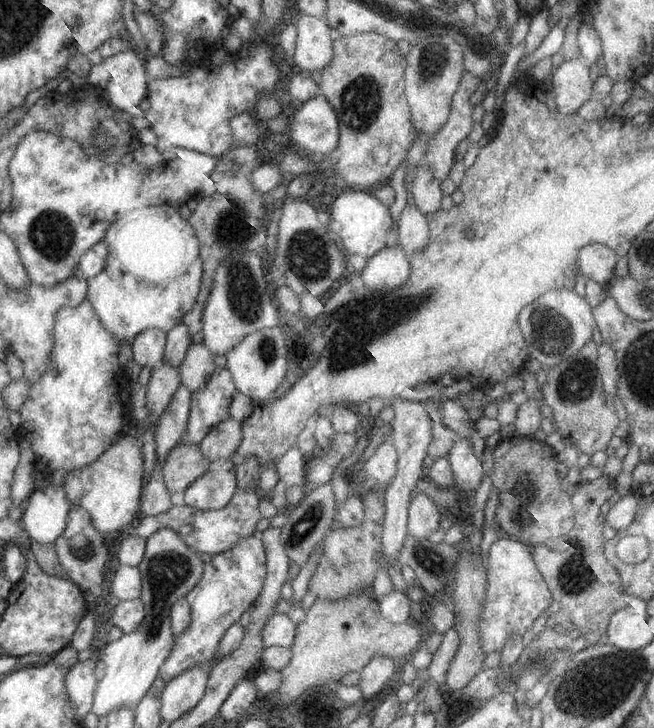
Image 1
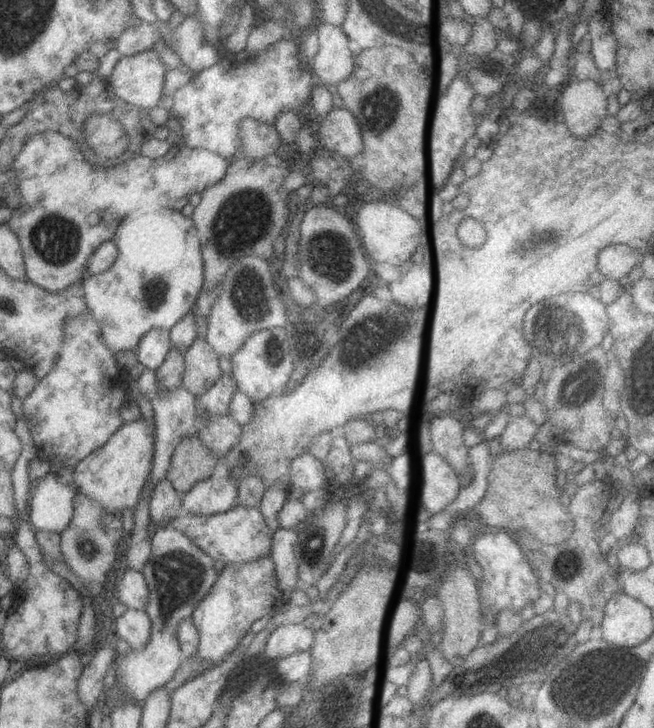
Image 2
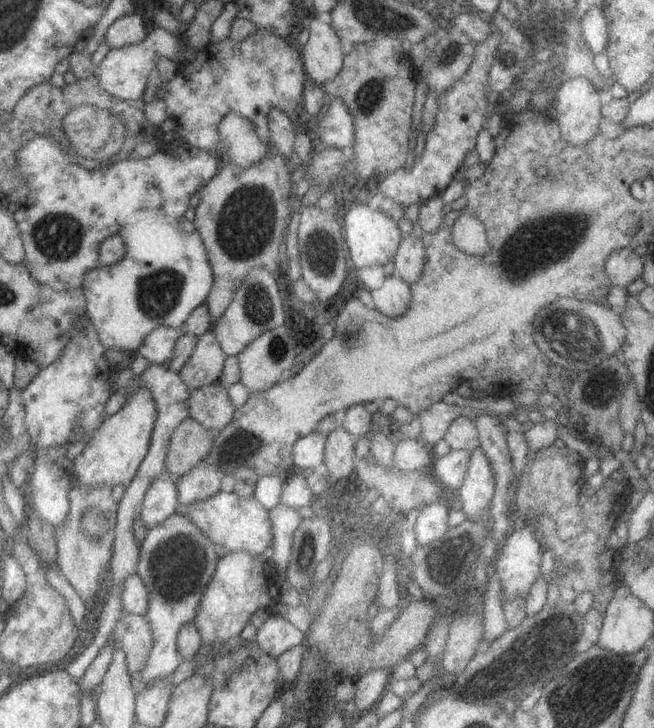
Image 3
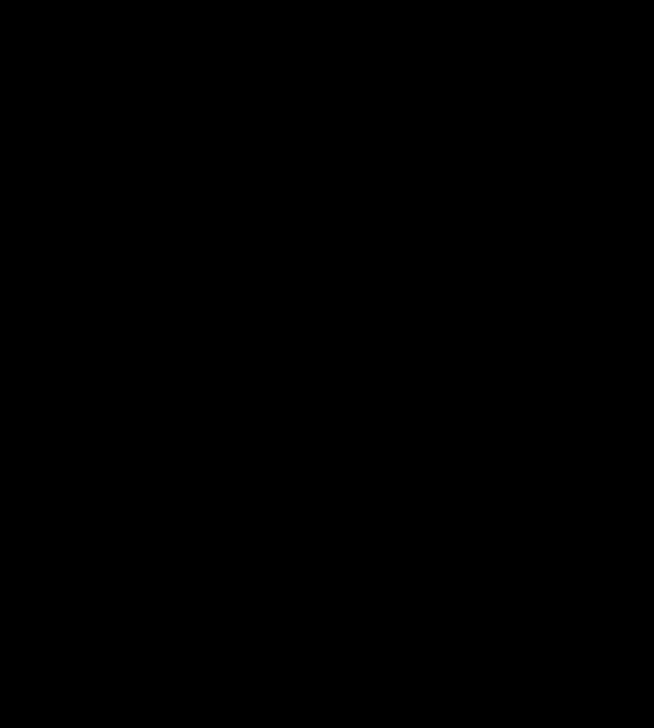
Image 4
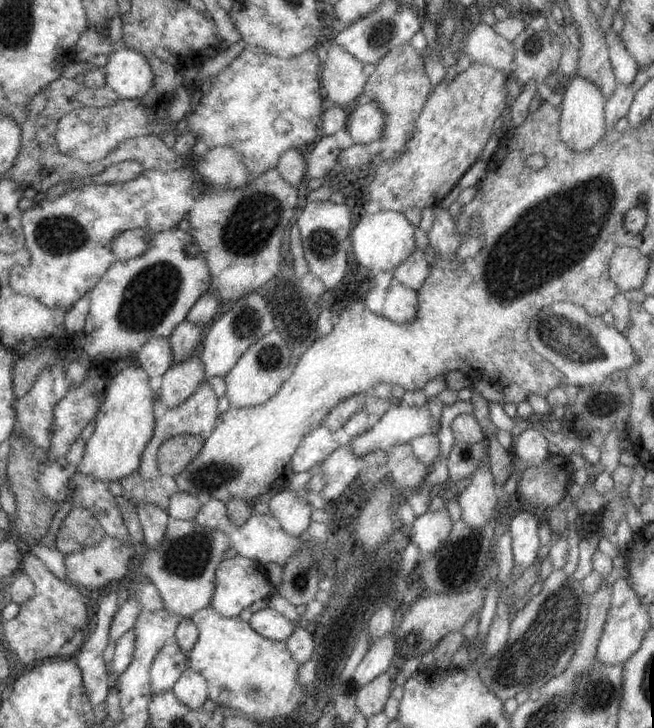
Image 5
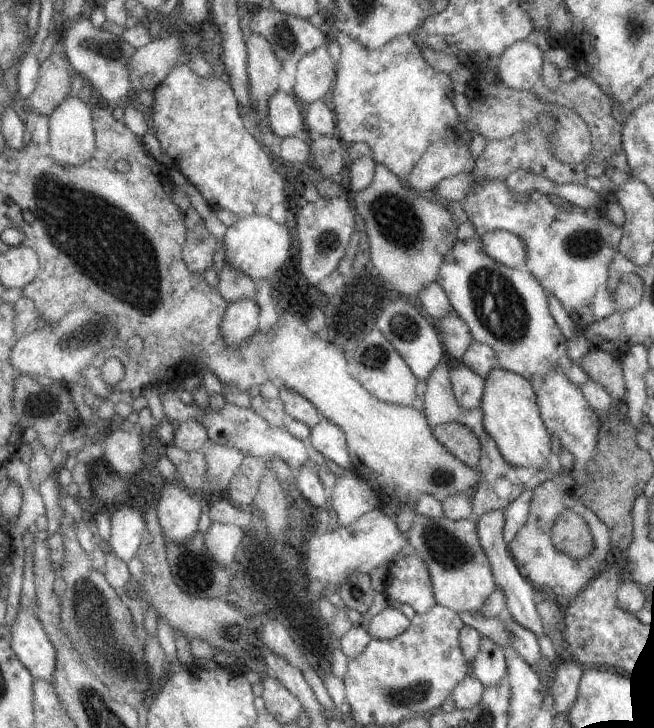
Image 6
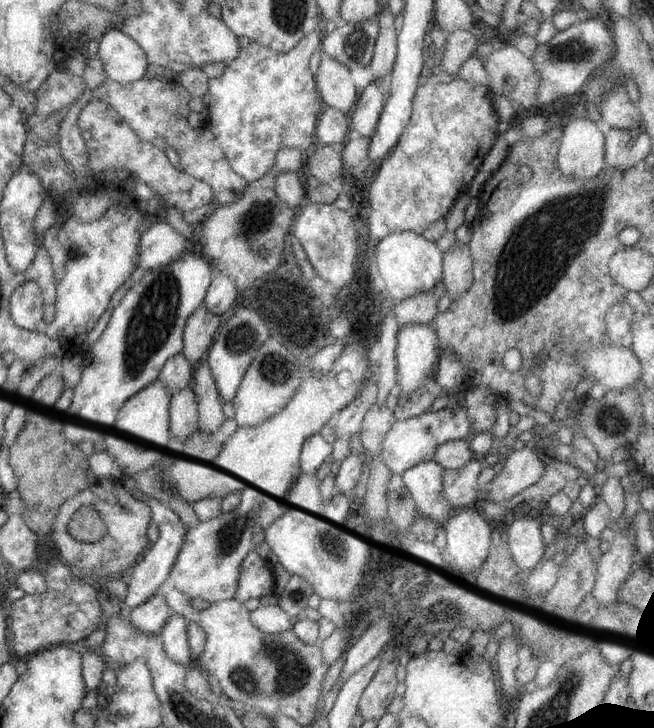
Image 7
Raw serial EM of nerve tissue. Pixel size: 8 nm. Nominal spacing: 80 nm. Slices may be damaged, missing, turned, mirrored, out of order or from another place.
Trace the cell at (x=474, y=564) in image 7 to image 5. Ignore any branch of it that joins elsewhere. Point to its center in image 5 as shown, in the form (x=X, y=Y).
(x=478, y=502)

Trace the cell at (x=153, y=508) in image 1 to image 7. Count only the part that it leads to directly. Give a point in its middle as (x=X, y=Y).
(x=155, y=565)

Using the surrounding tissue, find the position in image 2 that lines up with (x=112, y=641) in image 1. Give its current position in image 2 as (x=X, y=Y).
(x=115, y=648)

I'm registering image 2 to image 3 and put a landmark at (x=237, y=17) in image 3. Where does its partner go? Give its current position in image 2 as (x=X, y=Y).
(x=255, y=23)

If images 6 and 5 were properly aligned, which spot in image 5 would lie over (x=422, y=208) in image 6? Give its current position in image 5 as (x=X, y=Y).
(x=231, y=209)

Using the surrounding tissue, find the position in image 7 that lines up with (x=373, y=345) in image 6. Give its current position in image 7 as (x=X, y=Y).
(x=274, y=355)

